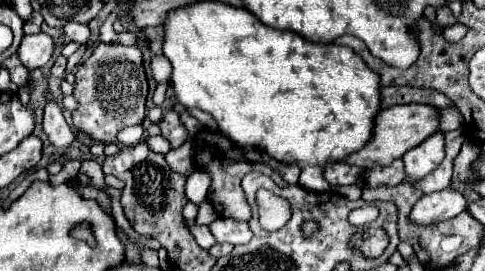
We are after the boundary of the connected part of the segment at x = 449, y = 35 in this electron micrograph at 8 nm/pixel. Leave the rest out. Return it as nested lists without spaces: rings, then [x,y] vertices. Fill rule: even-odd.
[[[456,23],[443,30],[443,36],[447,41],[457,42],[461,40],[467,33],[467,27],[463,24]]]

